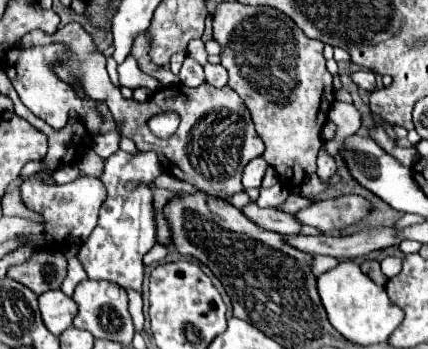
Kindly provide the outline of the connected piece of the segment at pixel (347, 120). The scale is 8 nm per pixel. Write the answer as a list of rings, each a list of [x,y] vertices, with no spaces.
[[[335,101],[331,105],[331,111],[329,111],[329,121],[333,121],[337,125],[337,133],[335,133],[335,139],[329,141],[329,147],[327,149],[337,149],[341,147],[343,139],[347,135],[353,135],[359,127],[361,127],[361,115],[359,111],[355,109],[355,105],[351,103],[341,103],[341,101]]]

